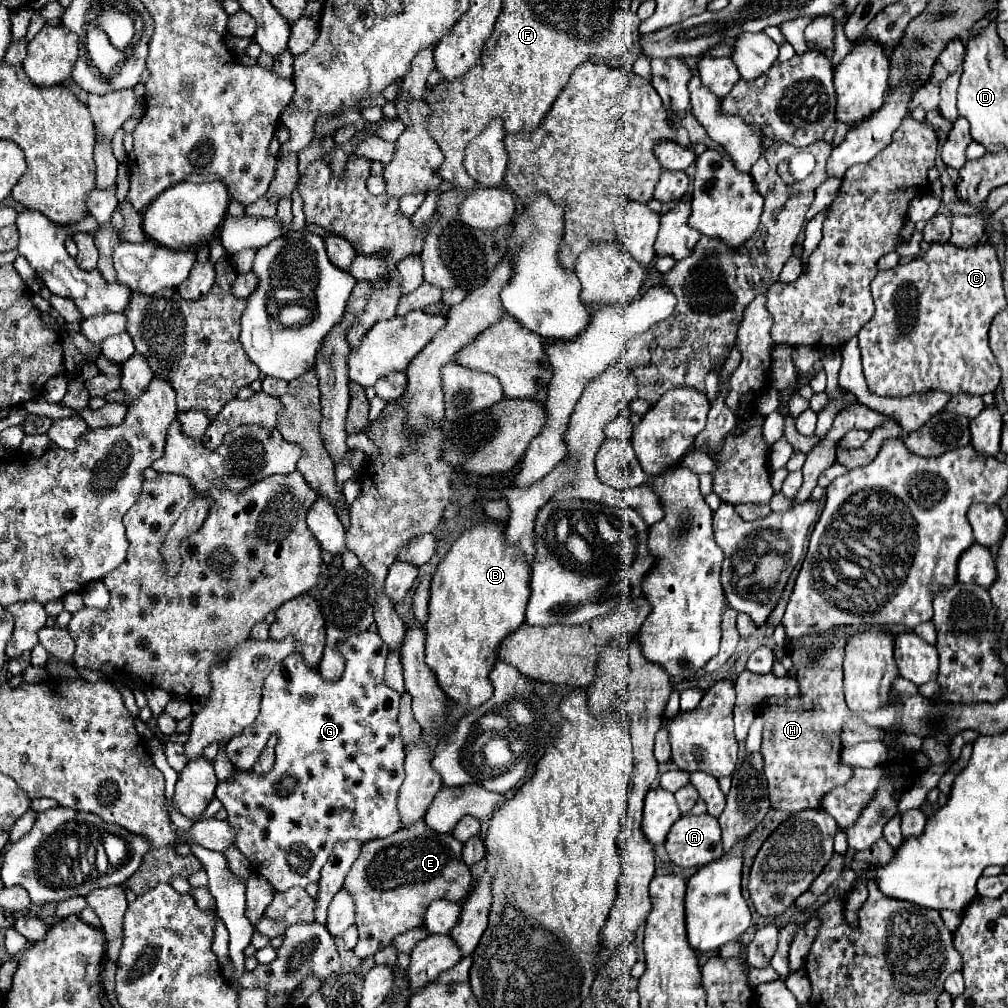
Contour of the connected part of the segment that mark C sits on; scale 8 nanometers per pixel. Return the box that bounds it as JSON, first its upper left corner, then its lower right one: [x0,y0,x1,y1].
[858,242,1006,398]

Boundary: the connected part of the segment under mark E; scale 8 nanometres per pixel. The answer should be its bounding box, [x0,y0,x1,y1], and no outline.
[344,820,472,958]

